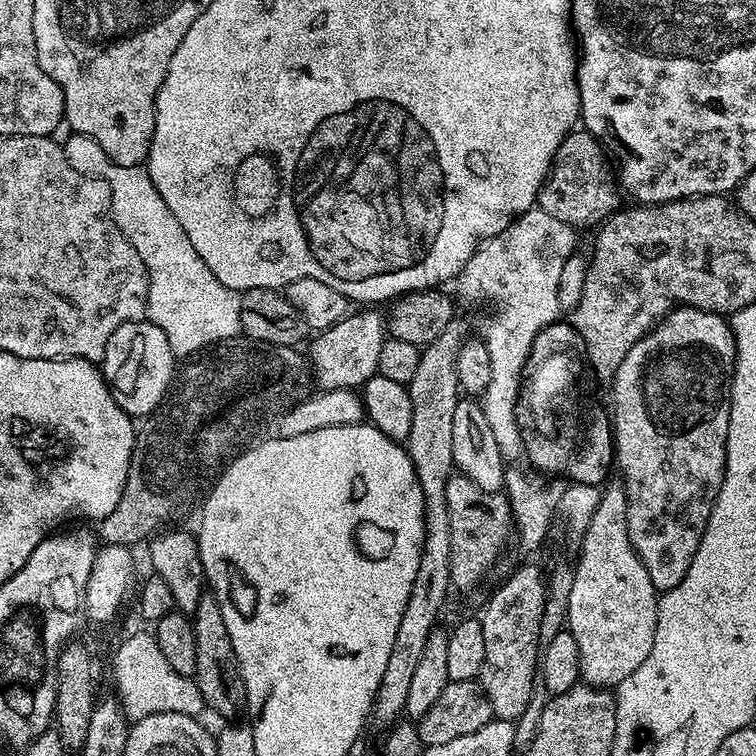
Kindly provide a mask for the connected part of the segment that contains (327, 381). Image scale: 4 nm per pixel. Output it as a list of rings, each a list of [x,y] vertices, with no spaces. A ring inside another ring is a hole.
[[[364,310],[344,317],[334,326],[317,331],[306,351],[311,375],[316,376],[315,387],[320,390],[339,388],[363,389],[365,382],[378,373],[378,354],[386,339],[386,320],[376,310]]]

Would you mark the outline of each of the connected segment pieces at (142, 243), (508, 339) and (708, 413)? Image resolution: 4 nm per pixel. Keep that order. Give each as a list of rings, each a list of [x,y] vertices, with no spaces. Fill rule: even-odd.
[[[80,132],[68,134],[68,137],[62,140],[62,147],[66,162],[70,162],[74,170],[78,170],[84,176],[105,180],[110,186],[112,221],[128,239],[130,246],[138,250],[138,258],[142,258],[148,275],[147,319],[151,320],[154,326],[158,326],[162,334],[166,334],[166,342],[170,342],[172,355],[177,358],[192,358],[222,340],[232,340],[241,335],[240,296],[234,290],[222,286],[222,282],[218,282],[214,274],[210,274],[210,266],[206,266],[206,262],[198,258],[198,250],[190,246],[190,238],[186,238],[182,226],[178,226],[178,218],[170,214],[170,206],[166,206],[166,202],[162,202],[162,194],[154,190],[154,182],[150,182],[147,167],[138,164],[134,166],[116,164],[106,154],[106,150],[102,150],[102,146],[94,142],[94,138],[83,136]]]
[[[538,206],[523,212],[502,234],[494,234],[488,240],[483,240],[476,248],[476,253],[462,266],[460,275],[454,281],[455,295],[468,304],[480,304],[489,300],[496,309],[492,317],[484,324],[482,339],[486,350],[490,350],[490,386],[482,393],[479,401],[481,410],[486,414],[486,422],[490,422],[490,430],[494,430],[494,442],[498,442],[498,450],[505,461],[512,462],[516,452],[512,443],[518,440],[518,422],[515,421],[516,400],[520,396],[520,382],[527,356],[530,354],[534,338],[546,326],[550,326],[561,315],[558,306],[558,278],[562,275],[562,265],[577,251],[577,229],[566,222],[558,222],[551,214],[546,214]]]
[[[677,306],[642,339],[634,342],[630,350],[620,359],[618,370],[611,373],[612,380],[612,418],[614,429],[614,464],[620,467],[624,475],[622,487],[626,494],[626,522],[632,548],[638,554],[642,566],[646,566],[646,574],[650,574],[650,582],[658,590],[667,590],[678,586],[682,578],[686,578],[686,570],[690,570],[690,562],[698,550],[698,542],[702,542],[702,534],[706,530],[706,522],[710,518],[710,510],[716,501],[718,490],[722,486],[722,478],[726,470],[726,442],[730,426],[730,406],[732,395],[732,367],[736,365],[736,340],[732,336],[732,325],[719,312],[707,312],[687,306]]]

